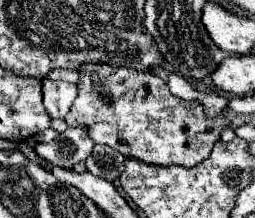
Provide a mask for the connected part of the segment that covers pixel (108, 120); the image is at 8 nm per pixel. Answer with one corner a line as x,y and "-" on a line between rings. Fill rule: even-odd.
86,62
78,68
78,74
78,96
66,114
66,124
84,126
96,144
106,144
146,164
196,166
208,158
220,140
220,132
230,128
228,118
208,118
200,102
186,102
174,96
166,80
150,70

